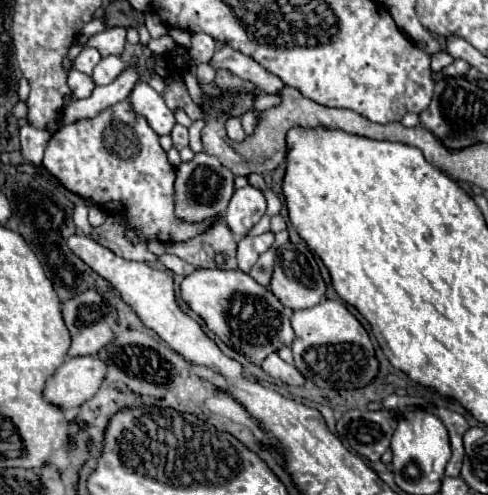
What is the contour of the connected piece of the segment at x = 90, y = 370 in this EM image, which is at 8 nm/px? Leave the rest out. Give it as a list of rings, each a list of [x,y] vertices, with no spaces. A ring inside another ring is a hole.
[[[95,355],[67,357],[65,363],[49,377],[45,387],[47,401],[71,409],[89,401],[105,381],[107,367]]]

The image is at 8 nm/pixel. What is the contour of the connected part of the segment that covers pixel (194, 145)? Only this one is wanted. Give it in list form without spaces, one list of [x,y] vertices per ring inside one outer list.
[[[195,121],[193,127],[189,129],[189,147],[199,153],[201,151],[201,129],[203,129],[203,121]]]

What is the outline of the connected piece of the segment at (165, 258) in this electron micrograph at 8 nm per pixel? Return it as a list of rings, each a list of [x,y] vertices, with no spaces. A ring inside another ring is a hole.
[[[169,253],[159,255],[159,261],[161,261],[169,271],[173,271],[173,273],[177,273],[177,275],[183,275],[183,273],[185,273],[185,263],[183,263],[179,257],[175,257],[175,255],[169,255]]]

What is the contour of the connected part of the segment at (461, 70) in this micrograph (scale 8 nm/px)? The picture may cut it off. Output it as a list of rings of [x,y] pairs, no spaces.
[[[455,59],[449,67],[441,69],[441,73],[447,77],[463,77],[463,75],[467,75],[467,71],[469,71],[469,63],[463,59]]]

